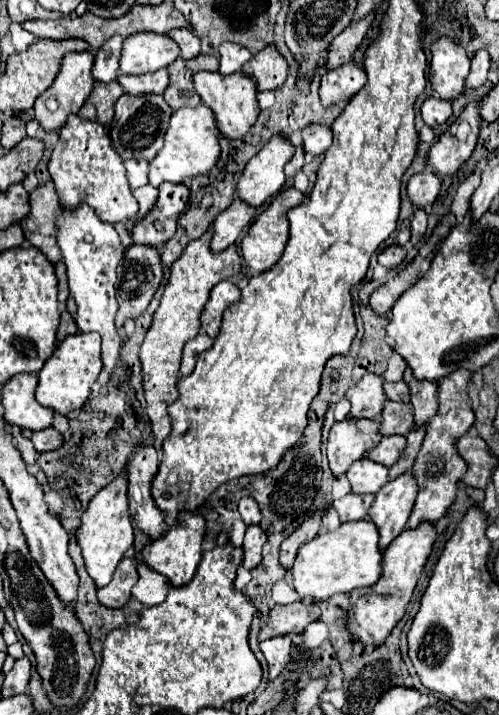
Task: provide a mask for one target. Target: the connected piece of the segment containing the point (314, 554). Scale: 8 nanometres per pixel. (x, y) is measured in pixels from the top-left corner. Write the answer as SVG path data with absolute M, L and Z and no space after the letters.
M371 520L345 522L333 532L317 534L311 542L299 548L299 554L293 562L293 586L299 598L311 598L315 602L327 600L333 594L349 594L355 588L367 588L375 584L381 576L381 558L383 552L377 546L379 532Z

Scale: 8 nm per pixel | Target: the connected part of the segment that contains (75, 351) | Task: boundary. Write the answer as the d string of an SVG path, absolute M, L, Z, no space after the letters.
M77 332L67 336L63 342L55 346L55 352L47 358L39 372L39 386L37 386L37 402L53 408L59 414L77 412L89 398L91 386L97 382L101 372L101 340L99 334L91 332Z

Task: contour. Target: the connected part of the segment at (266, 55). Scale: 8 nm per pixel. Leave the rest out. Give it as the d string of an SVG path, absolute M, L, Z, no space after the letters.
M267 46L243 66L243 72L255 78L257 90L275 90L287 78L287 62L275 46Z

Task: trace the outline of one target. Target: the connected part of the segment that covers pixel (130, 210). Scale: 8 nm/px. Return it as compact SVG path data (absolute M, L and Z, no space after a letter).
M77 114L67 118L65 126L59 130L59 142L49 160L49 174L55 182L61 204L67 208L87 202L107 224L125 222L137 214L137 200L127 184L123 160L113 152L105 126L95 120L83 120Z

